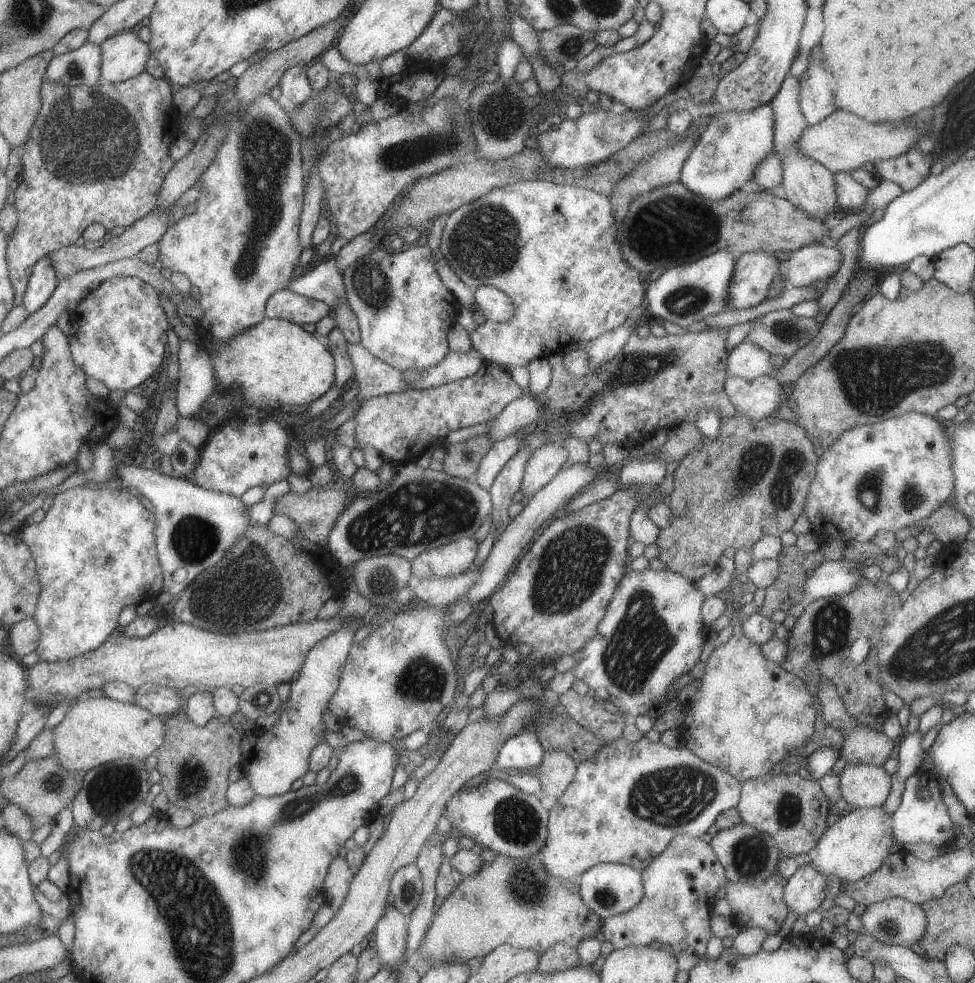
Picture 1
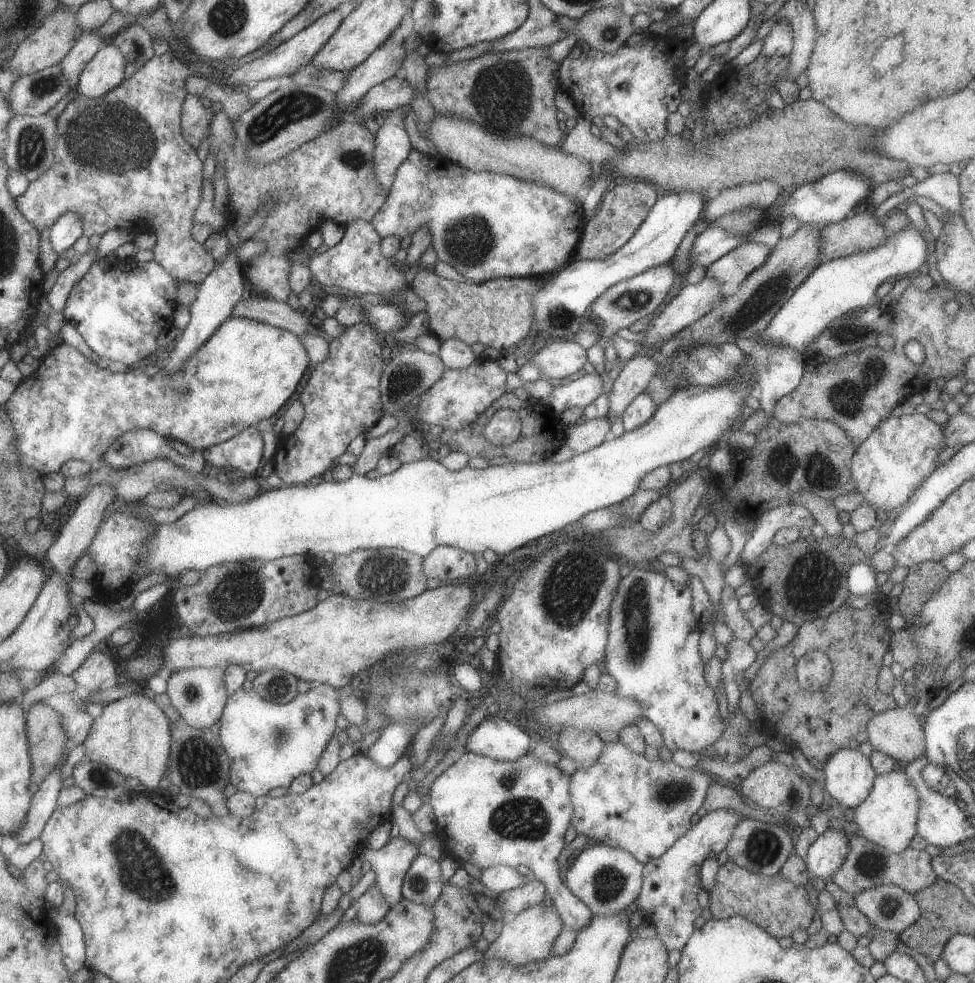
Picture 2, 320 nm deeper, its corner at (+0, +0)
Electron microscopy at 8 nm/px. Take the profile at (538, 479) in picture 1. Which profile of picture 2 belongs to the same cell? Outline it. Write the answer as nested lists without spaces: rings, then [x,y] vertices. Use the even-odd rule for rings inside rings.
[[[605,417],[586,419],[581,424],[573,424],[565,429],[564,442],[572,454],[582,453],[603,441],[610,436],[609,421]]]

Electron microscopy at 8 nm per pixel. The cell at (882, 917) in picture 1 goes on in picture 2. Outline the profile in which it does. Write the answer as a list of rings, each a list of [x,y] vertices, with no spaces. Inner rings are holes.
[[[877,885],[853,897],[854,905],[875,930],[888,930],[899,934],[913,924],[920,913],[912,894],[897,885]]]

